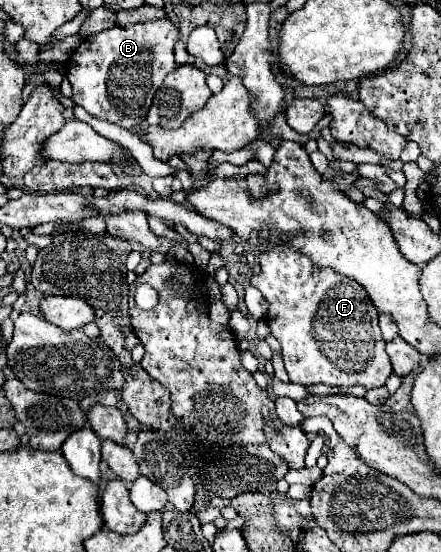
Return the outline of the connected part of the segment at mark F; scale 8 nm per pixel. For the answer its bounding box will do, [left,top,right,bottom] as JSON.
[250,249,392,389]

